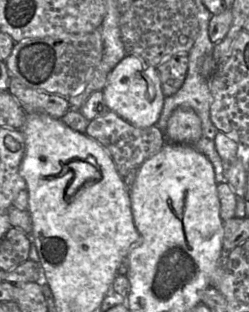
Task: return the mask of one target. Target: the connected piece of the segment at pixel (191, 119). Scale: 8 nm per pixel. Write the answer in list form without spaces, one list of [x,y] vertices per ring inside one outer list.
[[[180,106],[172,112],[165,130],[167,142],[193,145],[201,135],[201,120],[193,109]]]

